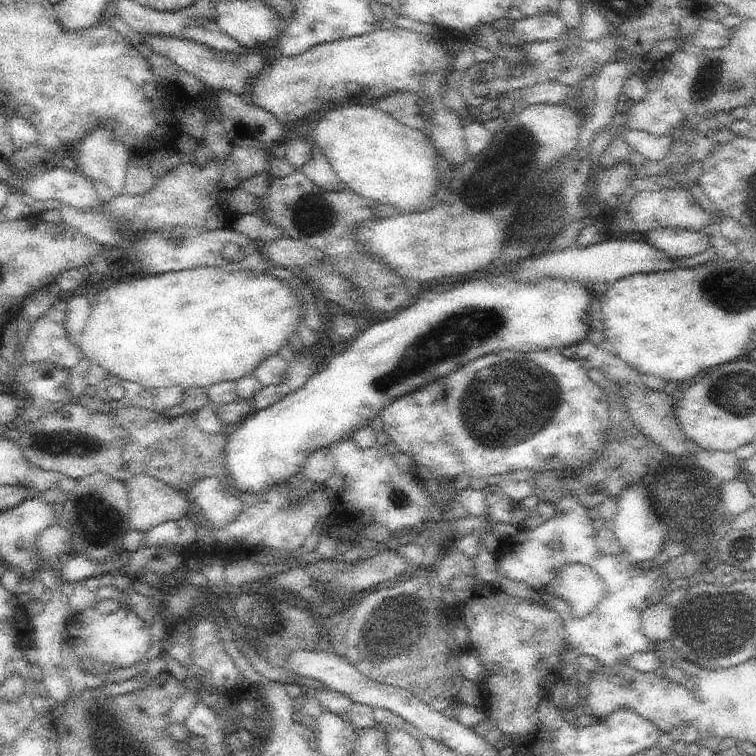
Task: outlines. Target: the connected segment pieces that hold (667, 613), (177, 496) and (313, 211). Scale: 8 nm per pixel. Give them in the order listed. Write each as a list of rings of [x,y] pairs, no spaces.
[[[661,601],[650,605],[641,616],[643,633],[655,643],[670,640],[674,634],[674,619],[674,607]]]
[[[150,475],[125,481],[129,496],[129,521],[132,529],[148,532],[168,521],[187,515],[190,497]]]
[[[296,170],[287,177],[272,178],[266,198],[266,218],[281,226],[288,237],[324,251],[336,270],[359,286],[362,296],[367,294],[367,303],[372,312],[394,312],[407,305],[404,304],[408,300],[404,279],[387,262],[365,251],[355,237],[358,225],[382,218],[380,214],[376,214],[376,206],[380,202],[364,198],[348,188],[340,192],[326,192],[301,170]]]

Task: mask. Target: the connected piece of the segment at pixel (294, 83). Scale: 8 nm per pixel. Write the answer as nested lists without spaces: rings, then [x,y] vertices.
[[[400,27],[380,29],[365,35],[340,39],[331,43],[316,45],[295,57],[280,56],[268,66],[268,70],[260,71],[254,78],[249,78],[249,103],[269,112],[283,125],[302,120],[318,110],[330,110],[335,106],[341,107],[348,103],[359,105],[375,105],[383,96],[394,91],[412,91],[430,98],[433,106],[431,122],[427,134],[432,139],[434,147],[451,166],[462,166],[469,159],[463,120],[446,106],[443,99],[445,74],[451,69],[451,57],[444,48],[442,37],[425,35]]]

